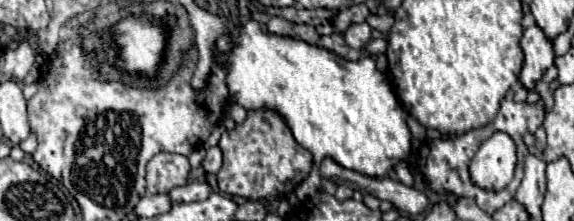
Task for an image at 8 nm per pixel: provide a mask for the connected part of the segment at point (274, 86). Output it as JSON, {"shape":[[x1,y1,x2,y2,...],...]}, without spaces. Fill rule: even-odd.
{"shape":[[250,20,240,28,240,34,234,38,236,46,230,54,220,54,222,62,228,68,228,88,234,102,250,108,276,108,292,128,296,142,312,152,313,166,303,185,295,189,297,198,304,202,321,189,319,167,324,156,330,156,340,166,356,170,372,178,386,178,390,170,400,160,408,160,412,152,412,134,406,124,408,114,402,110,396,94,384,82,384,76,376,70,376,64,370,56,364,56,356,62,348,62,320,46,304,44,302,40,292,40,284,36,272,36,260,30,260,26]]}

